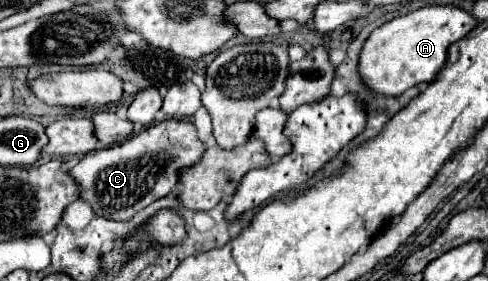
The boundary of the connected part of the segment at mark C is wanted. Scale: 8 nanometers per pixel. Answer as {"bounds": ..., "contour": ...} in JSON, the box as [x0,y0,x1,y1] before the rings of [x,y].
{"bounds":[71,118,205,220],"contour":[[[167,118],[121,144],[85,154],[71,170],[71,176],[81,186],[81,198],[93,206],[95,214],[127,220],[151,202],[167,196],[175,188],[181,170],[197,164],[203,152],[205,142],[199,138],[193,122]]]}

